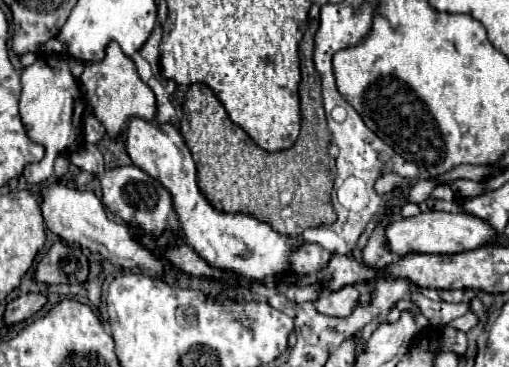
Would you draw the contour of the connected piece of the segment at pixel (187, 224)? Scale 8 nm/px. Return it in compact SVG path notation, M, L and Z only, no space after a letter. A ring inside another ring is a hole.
M137 117L131 119L127 129L127 153L139 169L161 181L161 185L171 193L185 243L211 267L237 273L239 277L261 283L269 289L283 289L319 273L333 257L333 253L321 245L309 241L297 243L297 239L277 233L269 223L251 215L217 211L197 187L195 161L181 133L173 125L157 125L155 121L149 123Z

